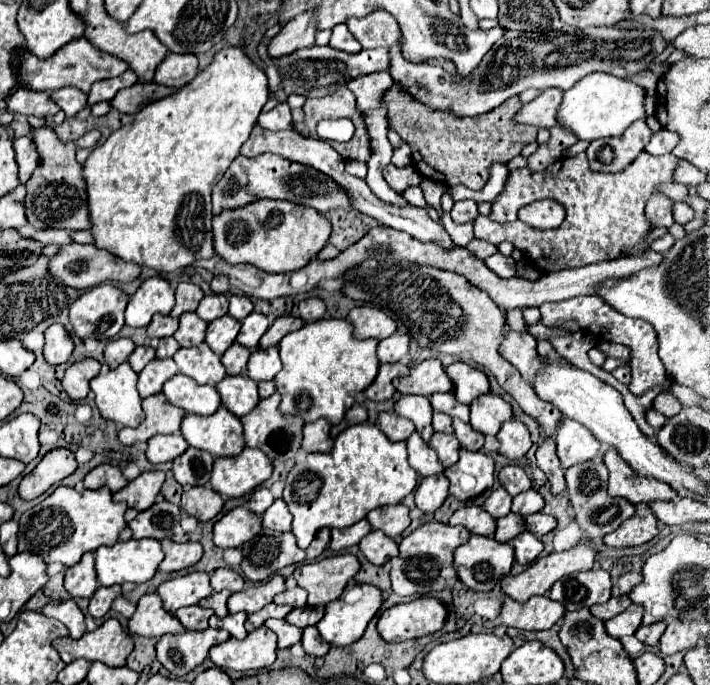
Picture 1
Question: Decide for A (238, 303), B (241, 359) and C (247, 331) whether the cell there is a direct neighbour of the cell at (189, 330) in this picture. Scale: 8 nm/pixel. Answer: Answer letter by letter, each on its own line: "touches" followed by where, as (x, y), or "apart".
A: apart
B: apart
C: apart

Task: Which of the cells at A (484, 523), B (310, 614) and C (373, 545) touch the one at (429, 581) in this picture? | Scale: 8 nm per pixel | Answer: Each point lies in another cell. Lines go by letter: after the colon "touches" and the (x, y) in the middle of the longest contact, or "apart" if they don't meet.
A: touches (461, 525)
B: apart
C: touches (394, 556)

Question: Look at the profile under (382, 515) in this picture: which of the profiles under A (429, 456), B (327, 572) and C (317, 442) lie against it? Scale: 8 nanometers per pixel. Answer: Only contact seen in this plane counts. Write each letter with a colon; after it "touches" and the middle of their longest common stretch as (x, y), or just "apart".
A: apart
B: apart
C: apart

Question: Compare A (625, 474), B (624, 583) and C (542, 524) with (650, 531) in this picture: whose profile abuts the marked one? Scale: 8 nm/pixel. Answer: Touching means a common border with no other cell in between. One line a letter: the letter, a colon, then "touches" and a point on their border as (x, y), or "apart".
A: touches (643, 502)
B: apart
C: apart

